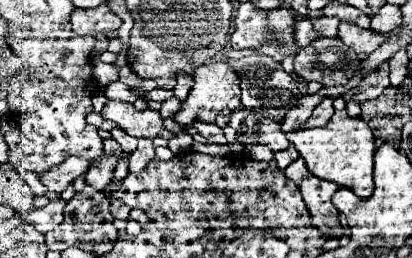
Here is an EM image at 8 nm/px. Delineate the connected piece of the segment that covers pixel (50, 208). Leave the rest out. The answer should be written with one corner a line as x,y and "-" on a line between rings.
58,199
58,201
50,201
46,207
42,209
32,209
28,213
28,223
34,225
40,233
48,233
50,229
54,229
56,225
62,223
62,209
64,209
64,201

